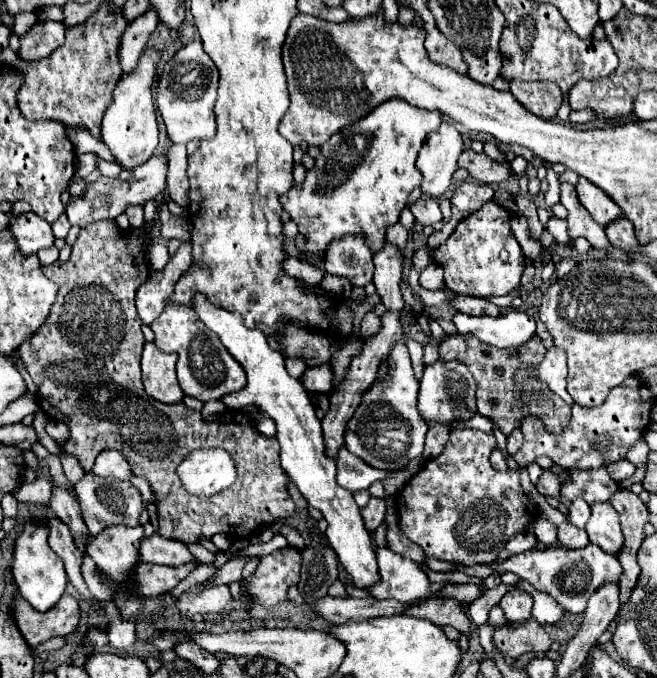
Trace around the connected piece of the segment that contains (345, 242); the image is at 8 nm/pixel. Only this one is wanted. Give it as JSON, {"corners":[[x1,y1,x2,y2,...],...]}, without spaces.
{"corners":[[344,236,342,240,336,240,326,252,324,268,328,274,344,276,352,286,360,288,372,282,374,276,372,252,360,236]]}

